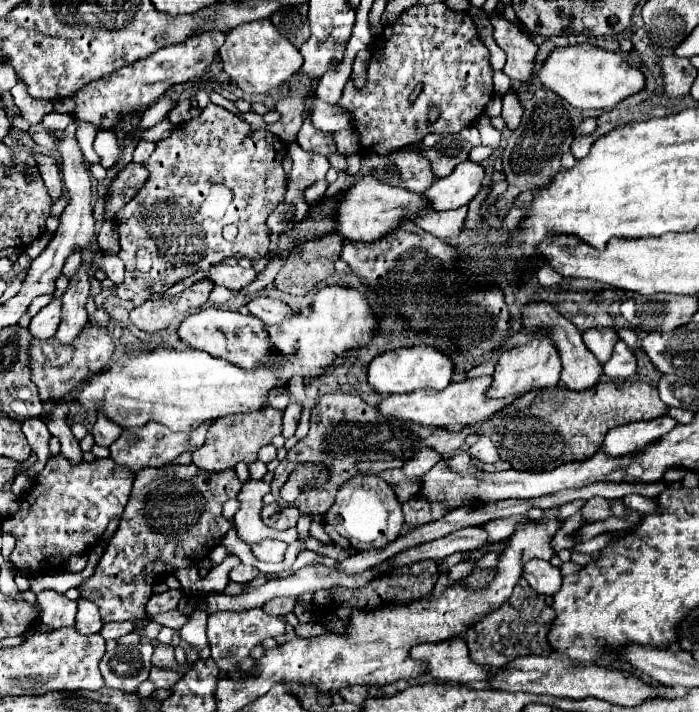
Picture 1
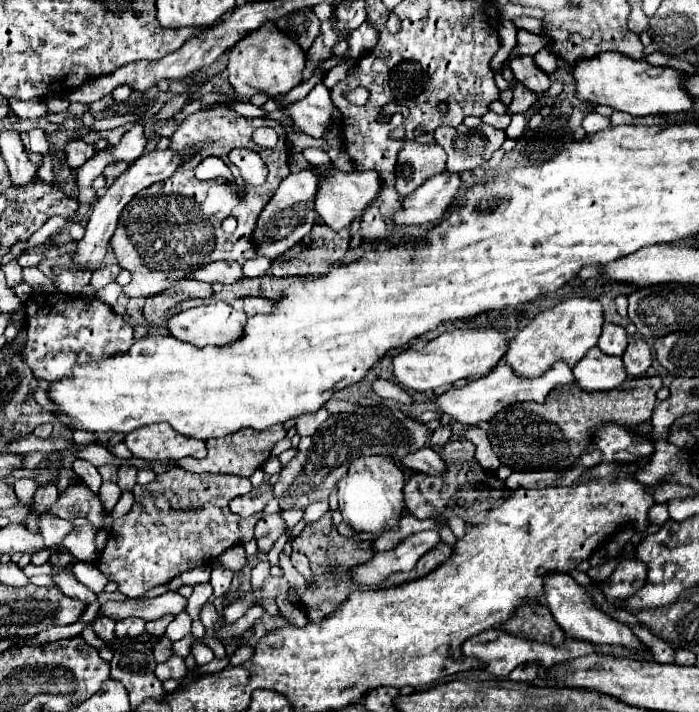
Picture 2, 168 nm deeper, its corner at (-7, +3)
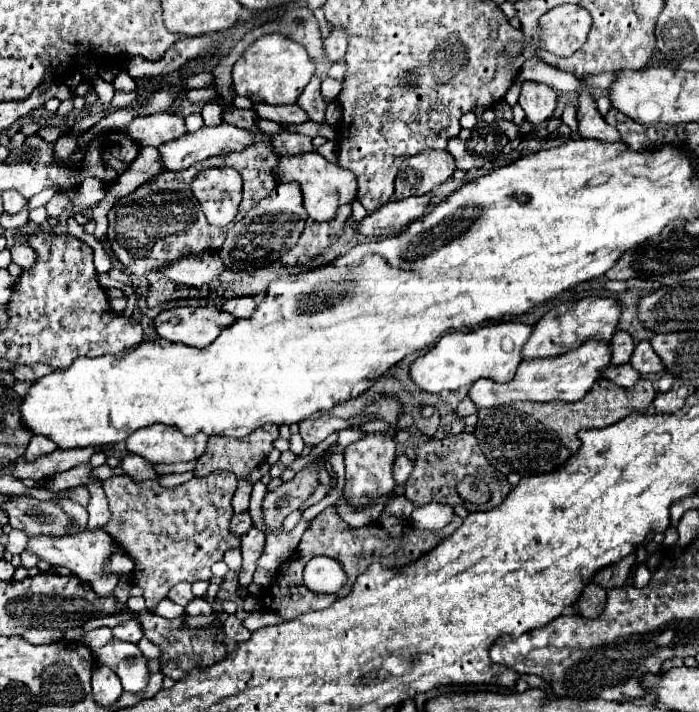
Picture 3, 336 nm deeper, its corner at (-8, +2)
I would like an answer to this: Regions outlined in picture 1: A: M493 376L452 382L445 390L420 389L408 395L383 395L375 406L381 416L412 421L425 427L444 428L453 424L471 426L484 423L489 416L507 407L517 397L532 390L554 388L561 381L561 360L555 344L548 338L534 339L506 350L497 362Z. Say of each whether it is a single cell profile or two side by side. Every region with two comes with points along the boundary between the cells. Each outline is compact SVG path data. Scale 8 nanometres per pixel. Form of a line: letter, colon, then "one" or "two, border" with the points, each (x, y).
A: two, border (492, 376), (490, 387), (485, 393), (488, 397), (501, 398), (511, 395), (515, 398)

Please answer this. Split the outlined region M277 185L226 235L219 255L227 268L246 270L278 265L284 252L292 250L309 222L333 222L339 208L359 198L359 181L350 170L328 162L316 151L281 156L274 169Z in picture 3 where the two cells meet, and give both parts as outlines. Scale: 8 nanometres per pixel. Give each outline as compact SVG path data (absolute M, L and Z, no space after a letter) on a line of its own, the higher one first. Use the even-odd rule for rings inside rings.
M316 151L281 156L274 169L274 175L277 183L293 181L300 183L304 208L308 211L310 222L333 222L341 206L352 204L359 198L359 181L356 180L356 175L338 164L328 162Z
M296 181L277 183L269 196L260 200L229 230L223 246L220 247L220 258L223 258L227 268L238 271L246 268L262 268L269 264L276 266L284 252L292 250L296 245L309 222L300 183Z

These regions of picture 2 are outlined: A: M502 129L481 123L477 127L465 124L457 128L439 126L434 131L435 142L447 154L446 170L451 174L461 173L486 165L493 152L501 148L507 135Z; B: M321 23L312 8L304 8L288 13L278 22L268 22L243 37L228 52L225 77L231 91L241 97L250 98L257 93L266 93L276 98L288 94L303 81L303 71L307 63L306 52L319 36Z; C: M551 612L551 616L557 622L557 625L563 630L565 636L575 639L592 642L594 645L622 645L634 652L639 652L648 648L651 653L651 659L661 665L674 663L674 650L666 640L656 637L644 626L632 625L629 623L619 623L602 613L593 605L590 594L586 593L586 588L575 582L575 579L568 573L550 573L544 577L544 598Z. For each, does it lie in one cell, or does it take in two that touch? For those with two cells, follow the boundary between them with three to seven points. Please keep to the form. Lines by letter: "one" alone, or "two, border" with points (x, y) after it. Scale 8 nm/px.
A: one
B: two, border (277, 23), (276, 25), (305, 52)
C: two, border (625, 623), (634, 635), (646, 647)

